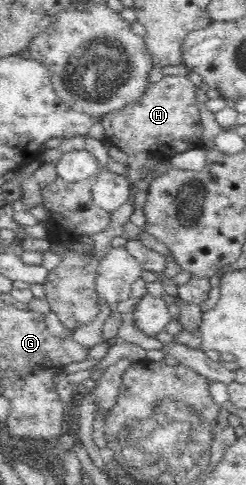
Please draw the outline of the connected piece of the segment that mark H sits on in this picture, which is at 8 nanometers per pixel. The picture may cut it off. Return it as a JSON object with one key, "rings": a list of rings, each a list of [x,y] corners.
{"rings":[[[183,74],[164,75],[144,95],[140,95],[137,102],[102,115],[101,125],[105,128],[106,140],[131,158],[144,150],[164,160],[202,146],[204,131],[201,111],[197,105],[196,87]]]}

